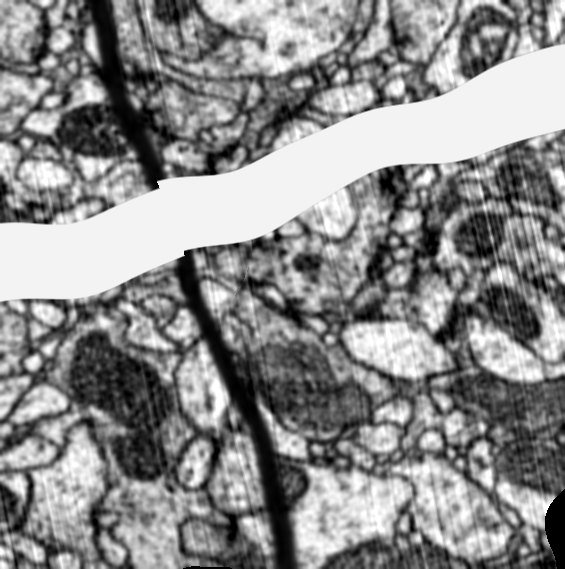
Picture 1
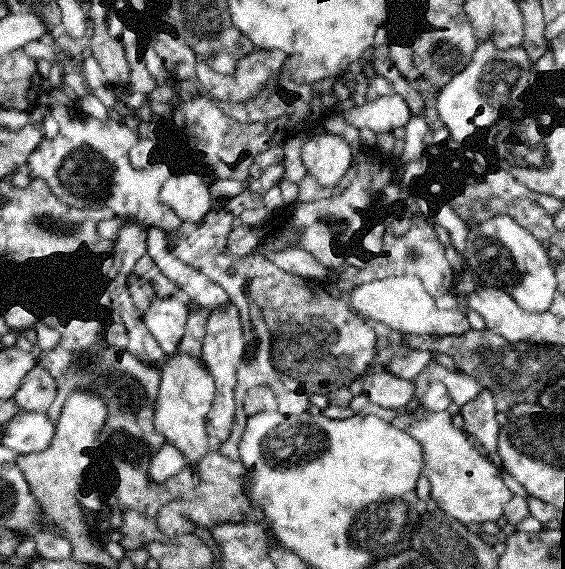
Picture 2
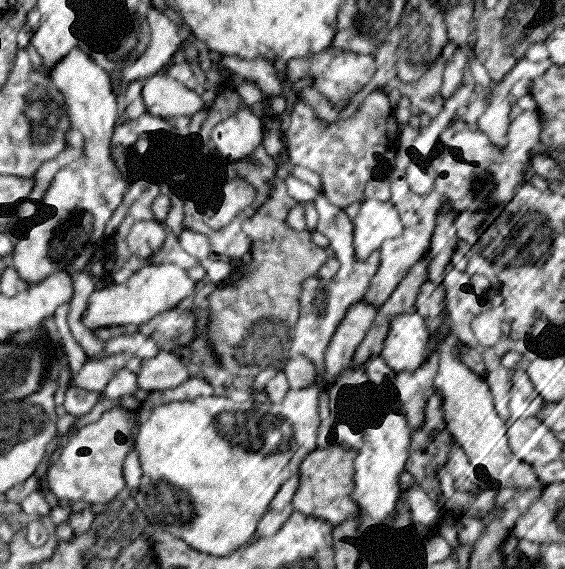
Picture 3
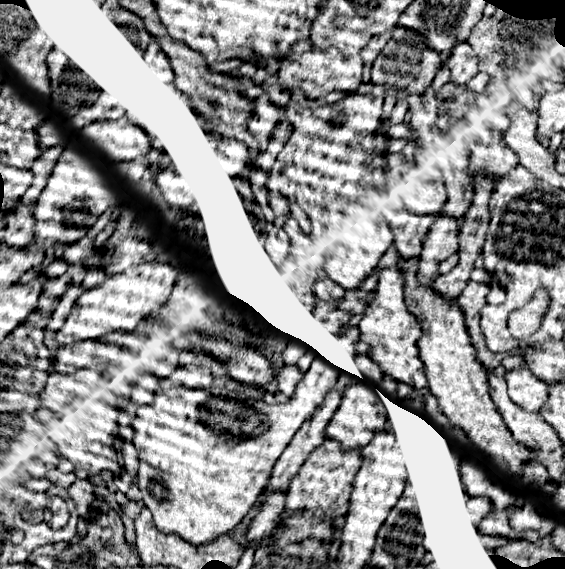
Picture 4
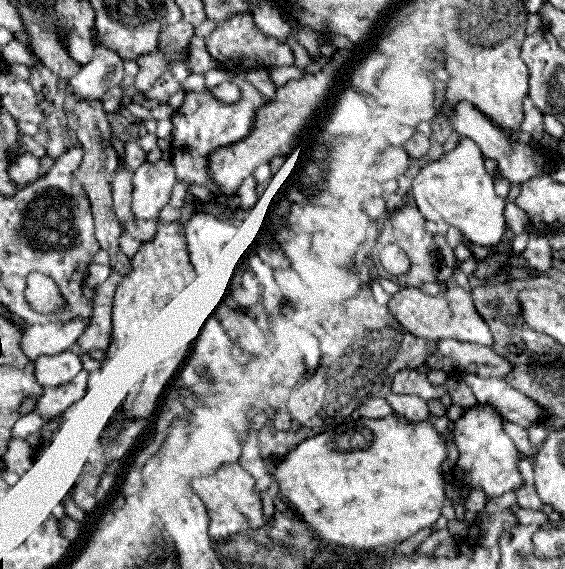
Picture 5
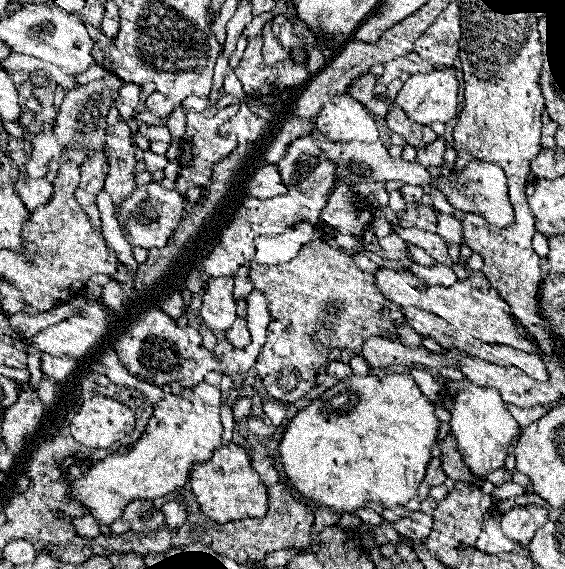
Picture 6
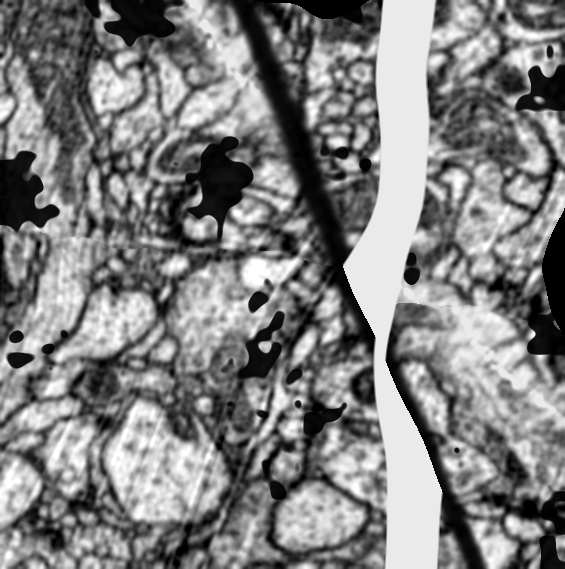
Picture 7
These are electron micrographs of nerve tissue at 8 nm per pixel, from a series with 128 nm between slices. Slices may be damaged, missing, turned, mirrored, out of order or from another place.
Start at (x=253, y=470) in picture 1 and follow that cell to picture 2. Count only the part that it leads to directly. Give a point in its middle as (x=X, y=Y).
(x=218, y=498)

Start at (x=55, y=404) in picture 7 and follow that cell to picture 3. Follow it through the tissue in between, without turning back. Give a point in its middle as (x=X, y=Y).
(x=95, y=376)

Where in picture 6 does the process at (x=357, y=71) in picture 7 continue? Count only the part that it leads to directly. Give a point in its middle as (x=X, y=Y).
(x=129, y=94)

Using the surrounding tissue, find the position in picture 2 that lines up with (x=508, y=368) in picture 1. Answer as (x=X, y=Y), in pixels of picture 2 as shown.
(x=502, y=327)

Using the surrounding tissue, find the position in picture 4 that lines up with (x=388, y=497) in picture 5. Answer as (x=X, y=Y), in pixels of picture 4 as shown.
(x=170, y=478)

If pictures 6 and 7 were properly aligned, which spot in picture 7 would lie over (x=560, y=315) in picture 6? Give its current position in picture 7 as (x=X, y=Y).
(x=40, y=318)

